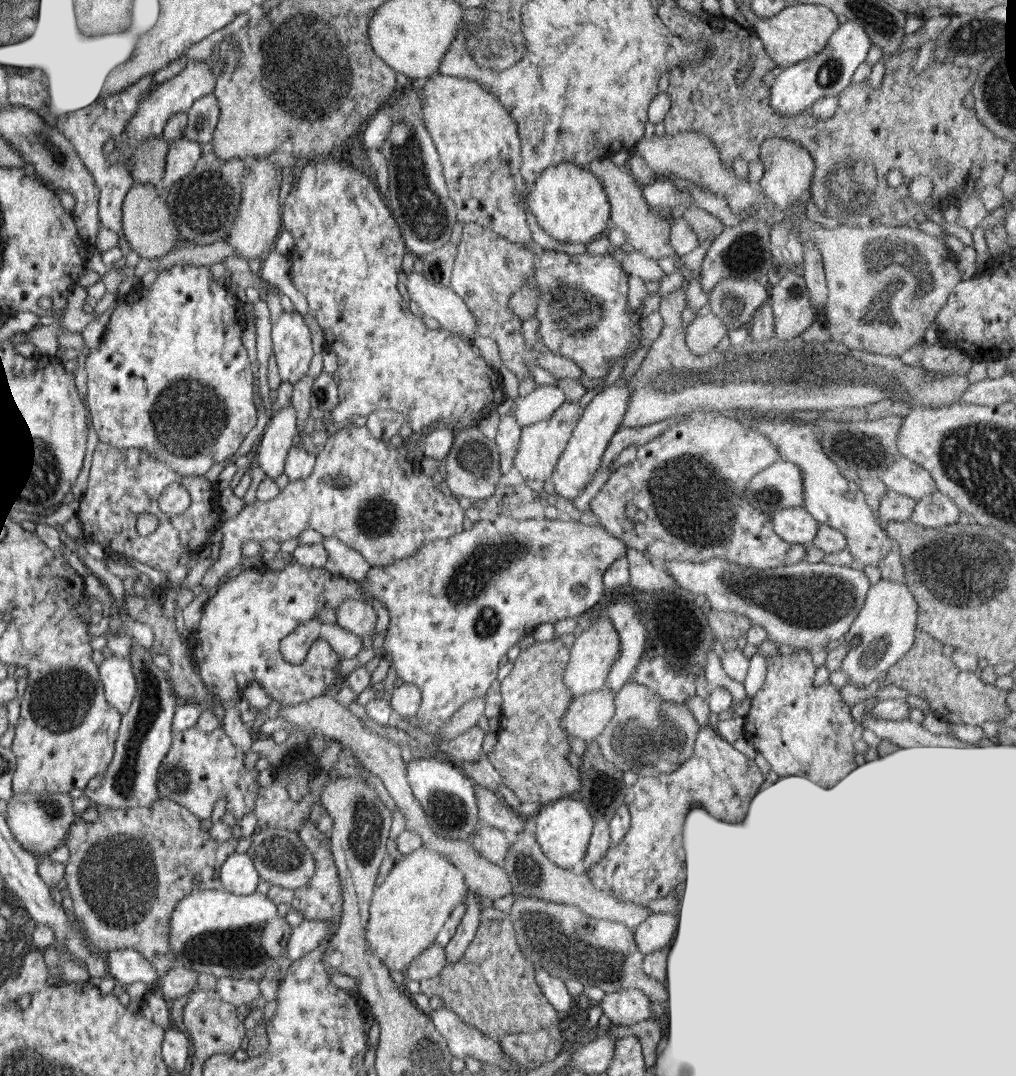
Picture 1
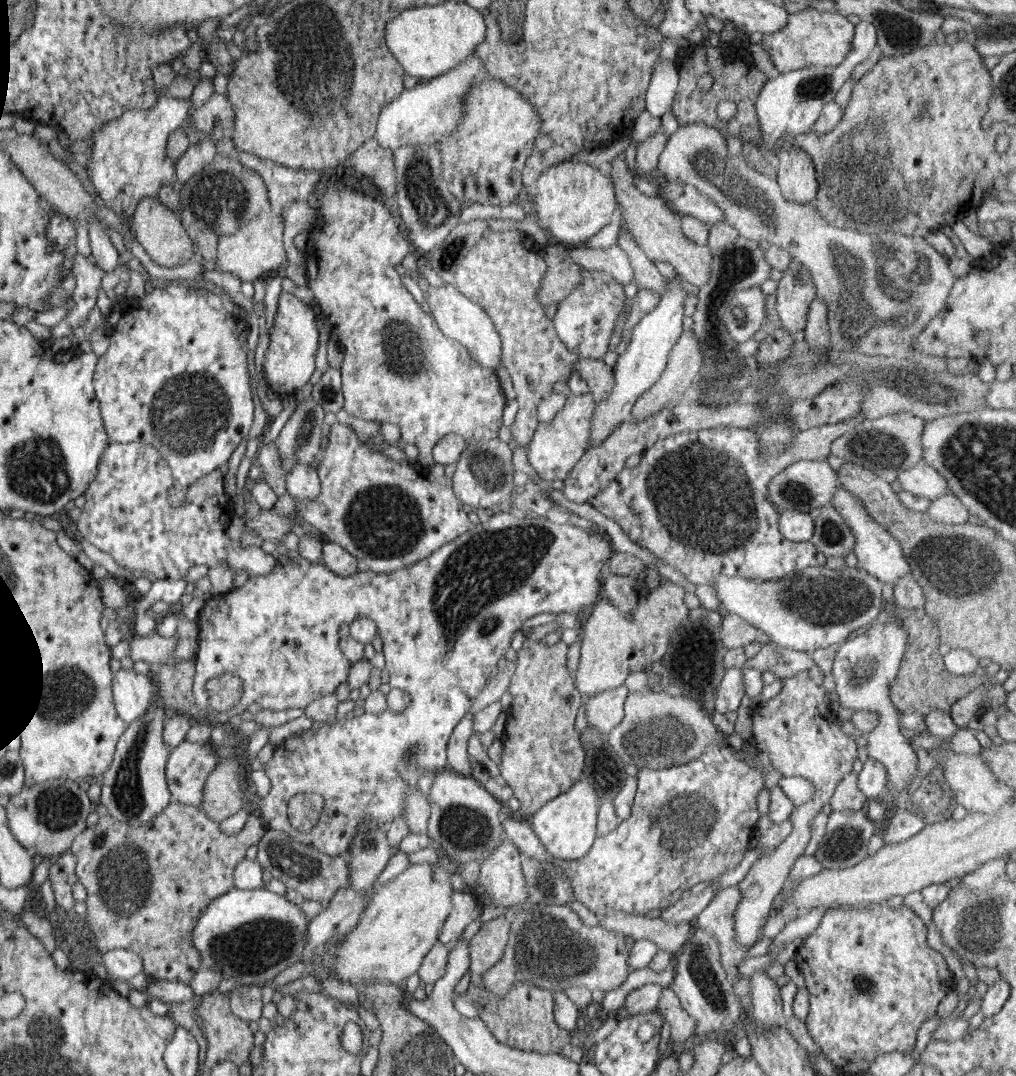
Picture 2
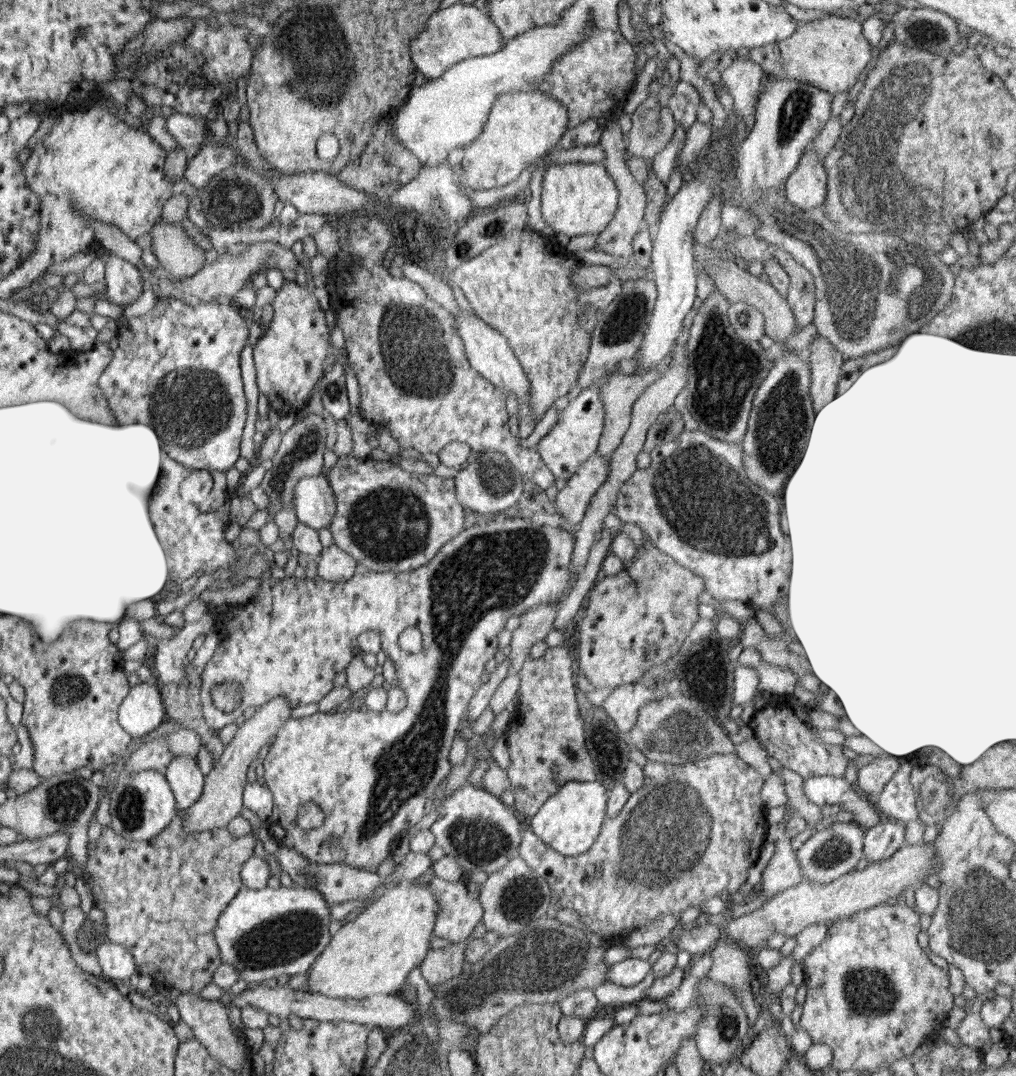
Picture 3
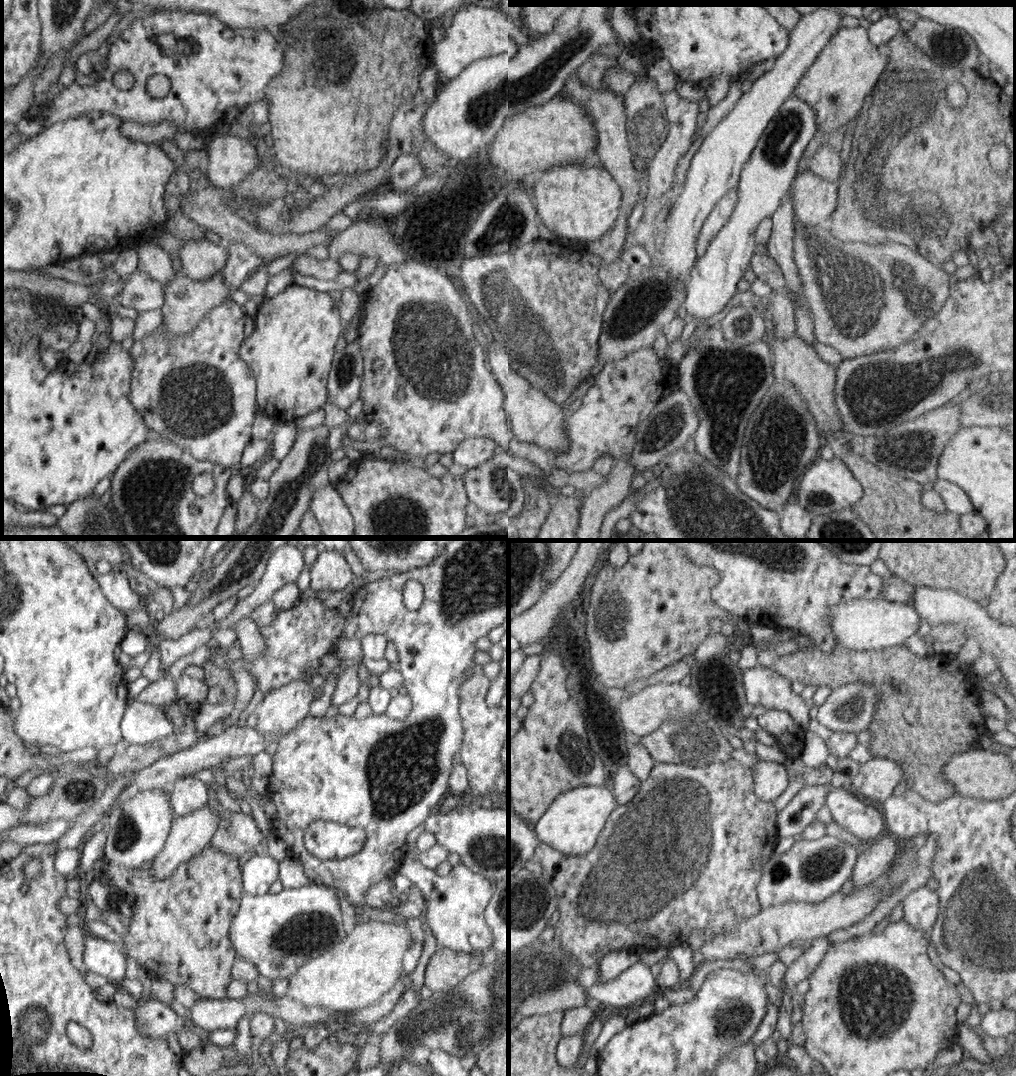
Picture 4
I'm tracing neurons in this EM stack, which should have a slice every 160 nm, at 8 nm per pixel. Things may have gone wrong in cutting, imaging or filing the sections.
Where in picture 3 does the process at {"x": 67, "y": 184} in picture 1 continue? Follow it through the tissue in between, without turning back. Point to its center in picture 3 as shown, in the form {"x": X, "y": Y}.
{"x": 124, "y": 284}

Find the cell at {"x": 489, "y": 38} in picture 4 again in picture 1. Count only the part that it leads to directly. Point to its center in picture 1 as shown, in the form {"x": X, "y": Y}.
{"x": 412, "y": 33}

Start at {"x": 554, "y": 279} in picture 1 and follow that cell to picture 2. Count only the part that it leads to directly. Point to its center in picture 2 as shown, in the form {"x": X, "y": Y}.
{"x": 586, "y": 320}

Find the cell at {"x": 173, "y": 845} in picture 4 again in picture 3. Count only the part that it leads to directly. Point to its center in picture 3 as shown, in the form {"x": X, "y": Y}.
{"x": 222, "y": 801}

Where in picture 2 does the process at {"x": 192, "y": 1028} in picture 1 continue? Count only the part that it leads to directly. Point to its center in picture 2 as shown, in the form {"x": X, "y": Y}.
{"x": 229, "y": 1038}

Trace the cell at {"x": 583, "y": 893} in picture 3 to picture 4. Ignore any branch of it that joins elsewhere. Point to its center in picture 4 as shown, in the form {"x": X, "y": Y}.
{"x": 685, "y": 857}

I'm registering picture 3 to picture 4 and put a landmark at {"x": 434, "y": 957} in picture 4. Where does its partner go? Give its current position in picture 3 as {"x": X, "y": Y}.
{"x": 436, "y": 954}

